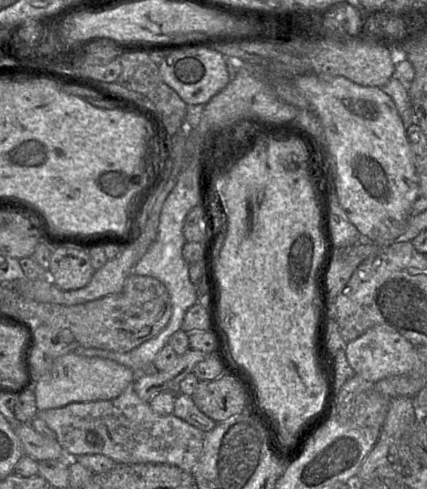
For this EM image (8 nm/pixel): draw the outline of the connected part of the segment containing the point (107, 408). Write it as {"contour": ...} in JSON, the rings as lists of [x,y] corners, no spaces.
{"contour":[[[130,384],[119,396],[110,400],[74,402],[59,408],[38,411],[37,416],[56,434],[68,458],[83,454],[103,454],[117,463],[162,463],[174,465],[191,472],[199,460],[203,449],[205,432],[173,414],[160,415],[143,401]]]}

